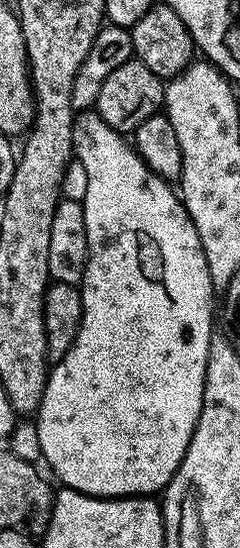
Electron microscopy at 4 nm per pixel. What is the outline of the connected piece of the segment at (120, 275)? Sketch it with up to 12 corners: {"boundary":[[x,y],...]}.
{"boundary":[[73,118],[88,264],[36,443],[152,497],[200,420],[214,288],[177,188]]}

